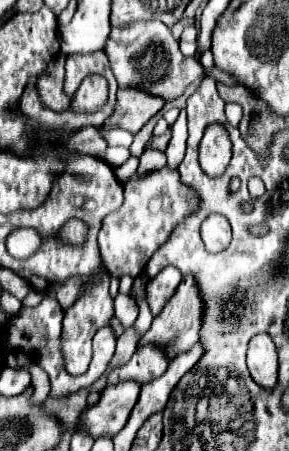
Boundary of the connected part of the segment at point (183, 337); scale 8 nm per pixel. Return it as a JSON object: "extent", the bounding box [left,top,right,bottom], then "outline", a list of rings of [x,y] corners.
{"extent":[138,276,203,360],"outline":[[[185,276],[183,282],[179,284],[177,292],[173,294],[173,300],[167,302],[167,306],[163,308],[163,312],[153,320],[151,330],[141,336],[138,347],[145,344],[157,344],[157,348],[161,348],[169,360],[173,360],[175,356],[179,356],[181,352],[187,352],[197,340],[199,340],[199,330],[201,330],[201,312],[203,312],[203,304],[199,298],[199,290],[193,282],[191,276]]]}

